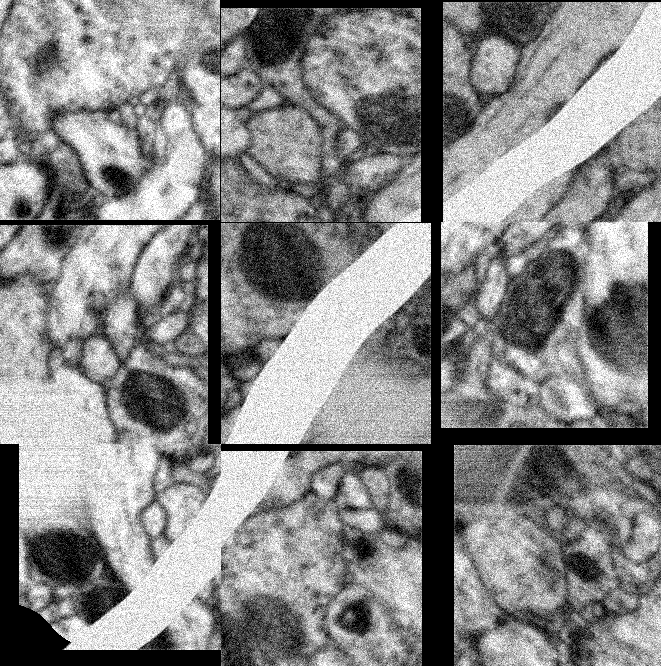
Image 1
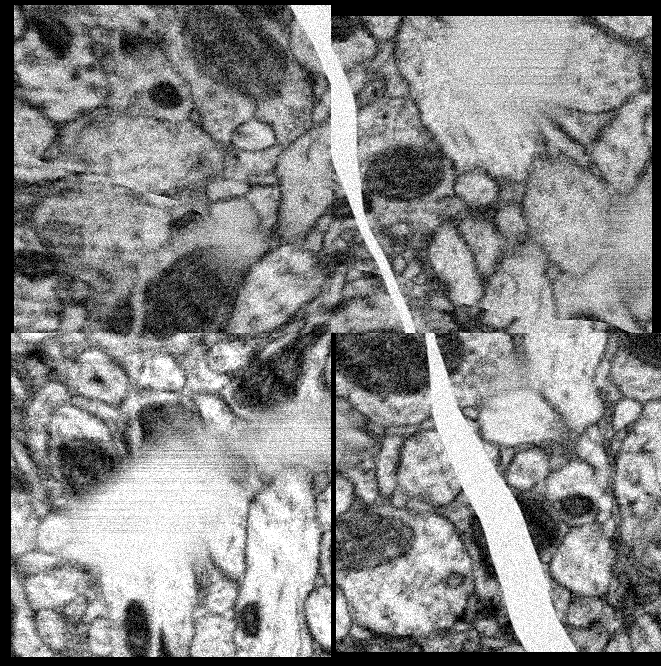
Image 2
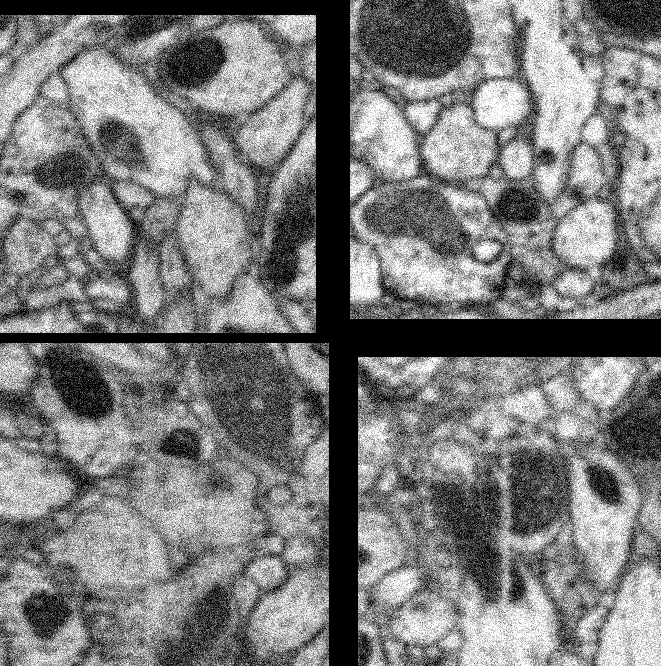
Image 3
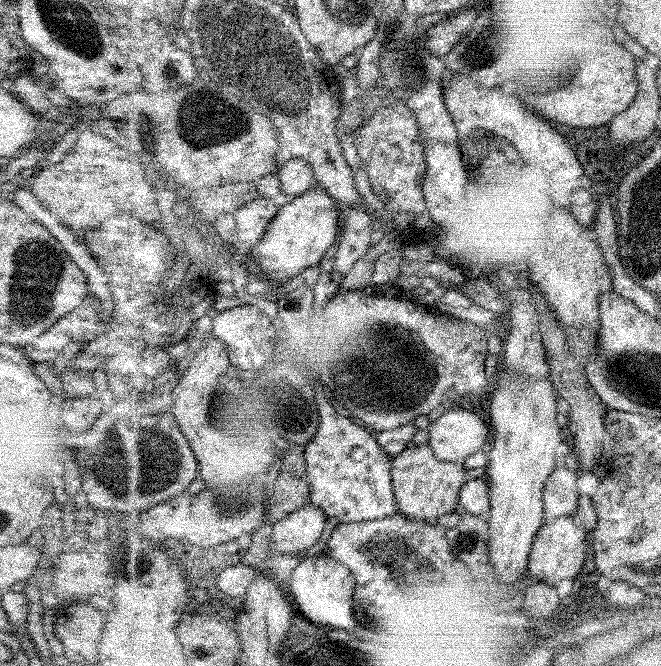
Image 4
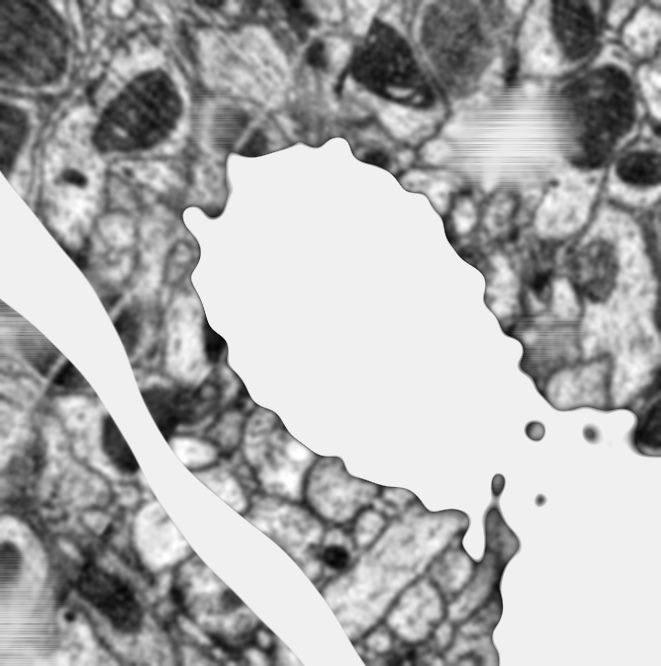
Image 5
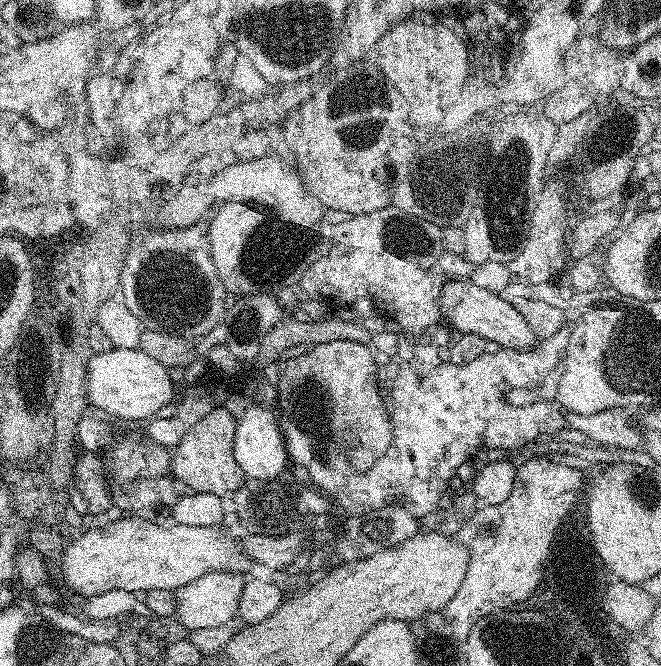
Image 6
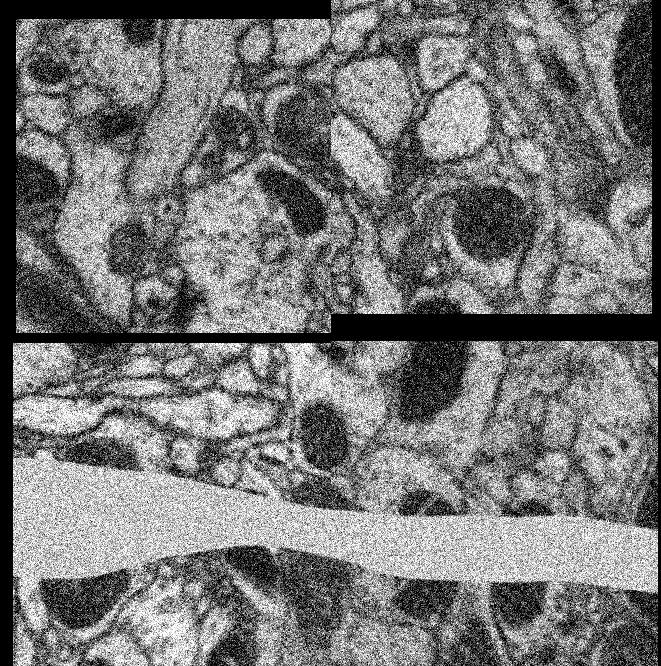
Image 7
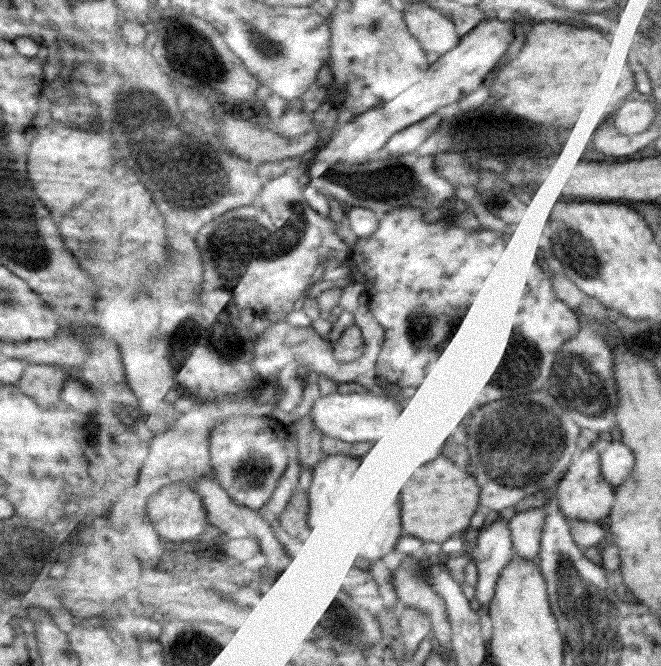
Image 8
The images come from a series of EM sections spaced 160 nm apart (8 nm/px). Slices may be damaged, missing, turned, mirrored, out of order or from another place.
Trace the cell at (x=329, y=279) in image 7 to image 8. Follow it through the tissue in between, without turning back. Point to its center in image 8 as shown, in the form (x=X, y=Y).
(x=351, y=347)

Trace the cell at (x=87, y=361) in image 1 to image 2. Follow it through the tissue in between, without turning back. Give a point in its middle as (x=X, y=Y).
(x=478, y=187)

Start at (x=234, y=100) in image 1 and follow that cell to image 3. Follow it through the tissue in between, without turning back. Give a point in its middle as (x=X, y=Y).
(x=518, y=160)

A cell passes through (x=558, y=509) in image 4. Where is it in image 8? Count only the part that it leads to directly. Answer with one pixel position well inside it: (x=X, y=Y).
(x=618, y=461)

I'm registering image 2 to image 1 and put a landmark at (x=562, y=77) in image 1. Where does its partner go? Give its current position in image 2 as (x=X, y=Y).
(x=258, y=646)

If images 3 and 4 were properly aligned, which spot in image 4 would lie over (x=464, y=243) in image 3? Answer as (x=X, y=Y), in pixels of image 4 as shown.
(x=430, y=574)

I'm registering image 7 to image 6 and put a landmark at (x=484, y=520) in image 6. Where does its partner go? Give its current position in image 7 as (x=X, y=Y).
(x=130, y=262)

